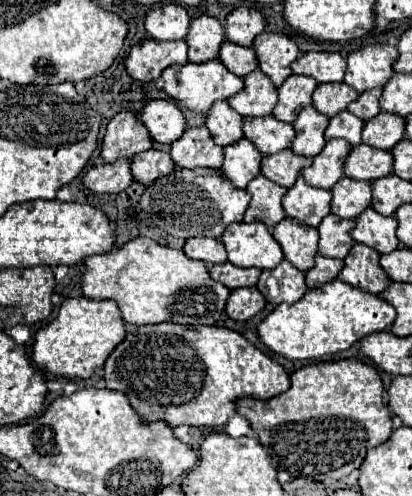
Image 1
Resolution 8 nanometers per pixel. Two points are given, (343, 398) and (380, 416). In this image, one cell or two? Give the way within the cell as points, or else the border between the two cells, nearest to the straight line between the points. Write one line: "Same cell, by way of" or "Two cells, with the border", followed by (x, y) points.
Same cell, by way of (358, 415)

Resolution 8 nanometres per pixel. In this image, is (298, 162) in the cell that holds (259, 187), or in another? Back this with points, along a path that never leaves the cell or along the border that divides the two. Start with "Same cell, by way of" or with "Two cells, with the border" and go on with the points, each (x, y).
Two cells, with the border (261, 173), (264, 176), (266, 176), (266, 178), (269, 178), (272, 182), (276, 182), (276, 184), (279, 184), (280, 186), (283, 186), (287, 189)

